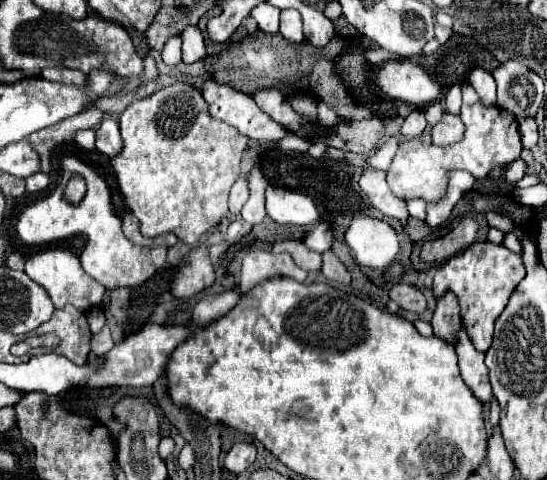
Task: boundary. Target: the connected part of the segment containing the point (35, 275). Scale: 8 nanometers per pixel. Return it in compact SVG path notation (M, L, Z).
M52 248L52 250L44 250L40 254L34 254L32 258L28 258L26 262L26 274L38 282L40 286L46 288L46 292L50 294L52 302L56 308L62 308L66 304L76 306L78 310L88 310L92 306L98 306L102 302L102 294L106 292L106 288L98 282L94 282L94 278L90 278L82 266L80 260L62 248Z

